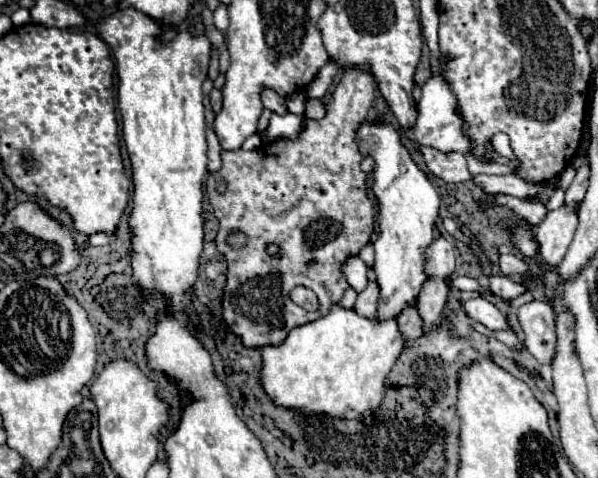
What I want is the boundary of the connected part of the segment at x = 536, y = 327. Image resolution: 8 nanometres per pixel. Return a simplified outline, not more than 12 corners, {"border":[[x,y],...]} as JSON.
{"border":[[543,301],[519,307],[529,353],[551,365],[555,315]]}

